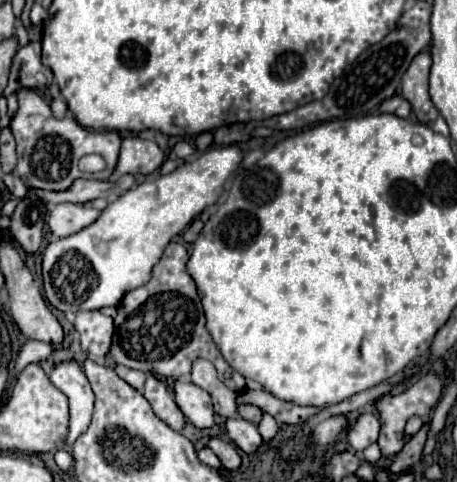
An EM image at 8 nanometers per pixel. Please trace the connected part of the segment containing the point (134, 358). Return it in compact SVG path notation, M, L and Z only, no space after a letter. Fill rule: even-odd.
M170 242L164 250L164 256L152 270L152 278L146 286L140 286L136 290L130 290L120 306L118 306L118 316L114 318L114 342L112 350L106 356L106 366L114 364L124 364L134 370L150 372L154 376L164 376L164 378L188 378L192 364L196 358L206 358L210 360L216 370L218 378L234 392L242 392L246 388L244 376L232 370L232 366L222 358L220 350L210 342L210 334L206 330L206 318L200 310L200 298L196 292L196 284L186 272L186 262L188 262L188 252L186 246L176 242ZM160 296L166 298L160 306L148 308L148 298Z

